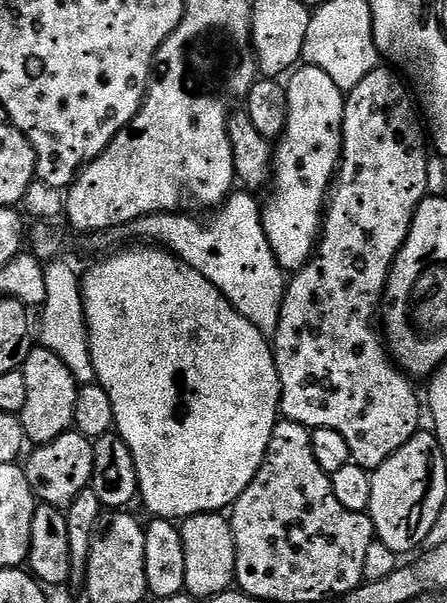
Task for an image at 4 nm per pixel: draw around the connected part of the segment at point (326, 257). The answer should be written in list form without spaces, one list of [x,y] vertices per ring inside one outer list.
[[[377,67],[372,69],[370,75],[359,78],[355,87],[347,90],[344,103],[344,142],[340,152],[340,168],[336,171],[334,184],[329,192],[322,216],[320,240],[316,243],[316,252],[313,253],[312,258],[301,269],[295,270],[287,282],[282,311],[280,312],[280,322],[274,334],[276,370],[280,380],[280,413],[287,420],[302,423],[311,430],[338,431],[338,435],[342,435],[342,439],[346,439],[346,444],[350,446],[352,461],[369,471],[386,463],[386,459],[390,459],[390,455],[394,455],[394,451],[398,451],[398,447],[405,445],[415,433],[421,432],[422,429],[422,425],[420,425],[421,394],[420,397],[416,394],[416,389],[412,386],[415,384],[410,380],[408,374],[397,369],[386,356],[386,345],[381,334],[377,330],[375,333],[371,329],[371,317],[375,313],[377,316],[378,310],[381,308],[384,289],[388,285],[388,272],[392,270],[392,262],[395,261],[396,256],[400,254],[400,249],[406,243],[416,209],[424,202],[424,198],[429,196],[427,153],[430,153],[430,149],[426,144],[426,129],[422,124],[417,102],[414,100],[413,94],[406,88],[405,82],[391,68]]]

